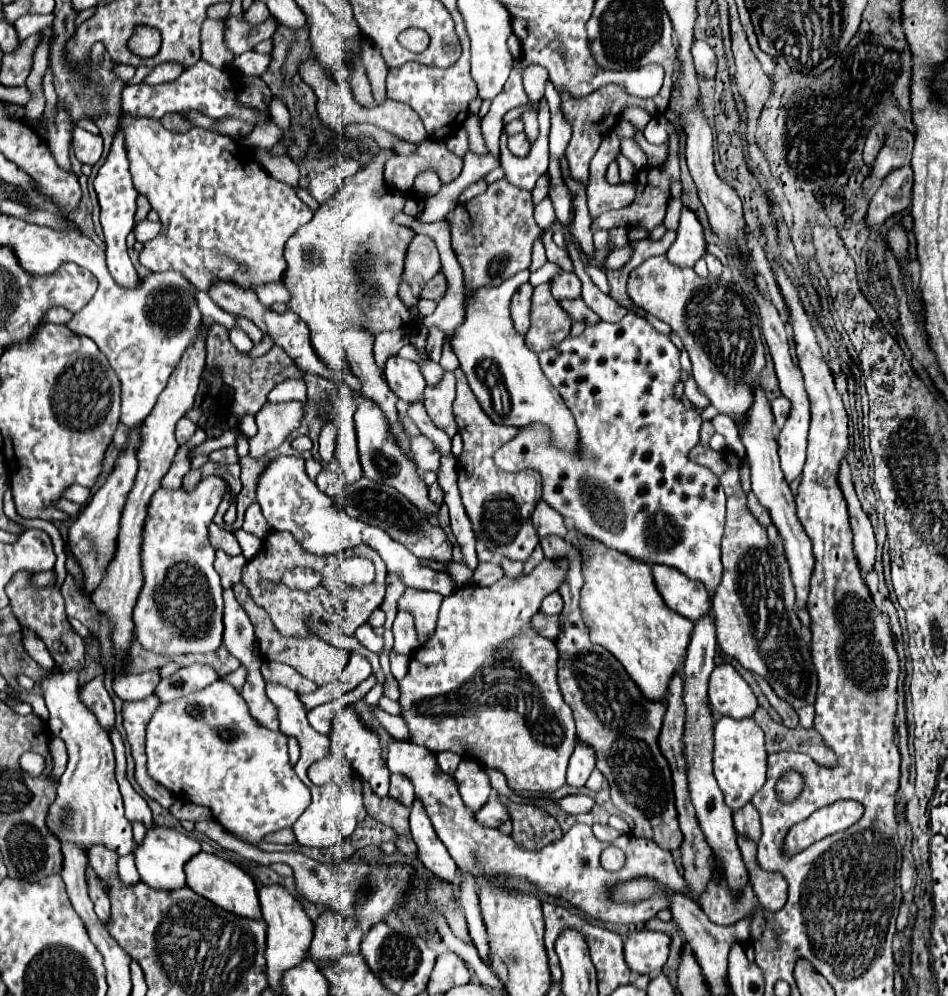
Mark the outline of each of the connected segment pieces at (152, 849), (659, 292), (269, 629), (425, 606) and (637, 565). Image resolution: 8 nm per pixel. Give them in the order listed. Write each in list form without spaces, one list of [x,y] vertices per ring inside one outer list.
[[[151,827],[147,829],[143,841],[133,849],[135,855],[135,865],[139,871],[139,877],[145,885],[153,887],[153,889],[163,889],[163,891],[171,891],[171,889],[179,889],[185,887],[185,873],[183,873],[183,865],[201,851],[199,841],[169,829],[169,827]]]
[[[659,255],[629,273],[627,293],[637,307],[665,321],[673,333],[681,337],[699,391],[719,413],[743,425],[753,405],[757,379],[765,369],[765,347],[757,311],[741,285],[715,277],[701,279],[693,269],[679,269],[671,265],[665,255]]]
[[[237,583],[237,585],[233,587],[233,591],[235,591],[235,597],[237,597],[239,605],[245,609],[245,613],[249,615],[249,619],[251,619],[251,623],[253,623],[253,627],[255,627],[255,637],[257,637],[259,651],[261,651],[263,657],[267,657],[269,661],[273,659],[273,661],[291,665],[295,671],[299,671],[303,677],[315,681],[317,685],[327,685],[327,683],[339,679],[341,671],[345,669],[345,665],[347,665],[347,661],[349,661],[349,653],[347,653],[345,649],[337,649],[337,647],[325,643],[325,641],[319,639],[319,637],[307,637],[307,639],[281,637],[279,631],[275,629],[273,621],[269,619],[269,615],[267,615],[259,605],[255,605],[255,601],[251,601],[247,589],[245,589],[241,583]]]
[[[407,587],[403,591],[399,599],[399,609],[409,611],[413,615],[417,637],[421,643],[425,643],[433,635],[435,623],[437,623],[437,611],[443,599],[445,597],[439,593],[431,593],[415,587]]]
[[[589,537],[573,539],[571,543],[579,547],[583,557],[585,585],[581,589],[581,609],[583,621],[591,631],[591,641],[603,645],[619,659],[647,699],[659,701],[667,691],[671,675],[684,665],[693,621],[667,609],[645,561],[611,551],[601,541]]]

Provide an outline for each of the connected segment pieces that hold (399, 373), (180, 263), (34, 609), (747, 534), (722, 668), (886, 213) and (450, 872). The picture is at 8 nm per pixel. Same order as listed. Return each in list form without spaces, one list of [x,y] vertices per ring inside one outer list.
[[[389,357],[385,365],[385,377],[387,377],[391,391],[403,403],[423,399],[423,389],[427,387],[427,383],[423,381],[423,375],[419,373],[417,363],[399,359],[399,357]]]
[[[119,113],[117,123],[123,129],[133,185],[149,199],[161,219],[161,233],[145,243],[139,253],[143,267],[153,273],[175,269],[201,291],[207,291],[217,279],[229,279],[245,289],[269,281],[281,281],[287,267],[283,245],[313,217],[313,211],[295,195],[291,185],[273,179],[259,163],[255,163],[253,149],[239,145],[221,133],[201,127],[191,127],[187,133],[173,133],[157,119],[131,117],[131,113]]]
[[[19,571],[15,573],[15,577],[7,583],[7,595],[11,601],[11,609],[13,615],[19,619],[19,623],[23,623],[25,627],[29,627],[31,631],[35,631],[45,647],[49,649],[51,657],[55,659],[57,667],[67,671],[67,669],[81,669],[83,661],[85,661],[85,643],[83,639],[73,631],[73,627],[67,621],[65,615],[65,605],[63,605],[63,597],[55,587],[45,587],[45,589],[33,589],[29,583],[29,571]]]
[[[705,445],[693,447],[689,457],[711,469],[727,493],[727,527],[721,549],[725,569],[713,599],[717,643],[725,655],[735,657],[751,673],[765,677],[773,691],[793,709],[813,705],[817,697],[817,673],[813,669],[811,651],[801,635],[789,567],[783,549],[769,543],[765,529],[747,511],[747,495],[739,483],[739,459],[733,451],[713,451]]]
[[[721,663],[709,677],[709,701],[715,713],[733,719],[751,717],[757,709],[757,699],[747,681],[731,663]]]
[[[909,165],[899,167],[891,171],[875,189],[869,209],[865,213],[865,227],[879,229],[889,217],[895,213],[901,213],[911,203],[911,183],[913,183],[913,171]]]
[[[415,799],[411,807],[411,835],[419,847],[419,859],[425,867],[429,867],[437,877],[455,877],[457,863],[447,853],[447,847],[439,841],[429,817],[425,815],[423,805]]]

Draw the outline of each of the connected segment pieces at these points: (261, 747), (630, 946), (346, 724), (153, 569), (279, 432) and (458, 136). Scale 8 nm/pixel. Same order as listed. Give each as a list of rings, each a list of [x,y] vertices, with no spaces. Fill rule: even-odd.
[[[221,679],[203,691],[163,703],[155,711],[147,725],[147,771],[155,781],[173,791],[177,799],[209,807],[213,819],[217,819],[223,829],[229,829],[251,845],[259,843],[267,833],[291,827],[311,801],[311,791],[299,781],[289,761],[287,737],[263,729],[249,715],[239,691]]]
[[[633,931],[625,939],[625,961],[633,973],[659,971],[669,957],[669,935],[661,931]]]
[[[343,709],[335,715],[331,739],[339,739],[349,763],[371,785],[377,797],[387,797],[389,769],[381,763],[379,737],[365,729],[353,709]]]
[[[211,475],[205,477],[195,491],[187,493],[183,489],[157,489],[147,505],[147,517],[145,517],[145,525],[143,525],[143,543],[141,543],[141,569],[143,569],[143,587],[141,593],[137,597],[137,605],[133,609],[133,623],[135,623],[135,641],[139,645],[143,645],[143,649],[147,649],[153,655],[183,655],[183,653],[215,653],[215,649],[221,647],[223,641],[223,597],[221,597],[221,585],[219,585],[219,575],[213,569],[213,561],[215,561],[215,549],[209,543],[207,537],[207,525],[211,523],[221,499],[225,493],[225,480],[221,477]]]
[[[267,401],[257,413],[257,435],[249,439],[249,453],[251,457],[261,457],[267,451],[279,447],[285,437],[299,427],[303,417],[303,405],[299,401],[285,401],[285,403],[271,403]]]
[[[463,128],[449,138],[445,144],[449,151],[453,151],[453,153],[459,155],[459,157],[464,157],[467,151],[469,151],[467,133]]]

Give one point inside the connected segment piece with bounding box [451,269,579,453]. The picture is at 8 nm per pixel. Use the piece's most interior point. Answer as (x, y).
(493, 355)

